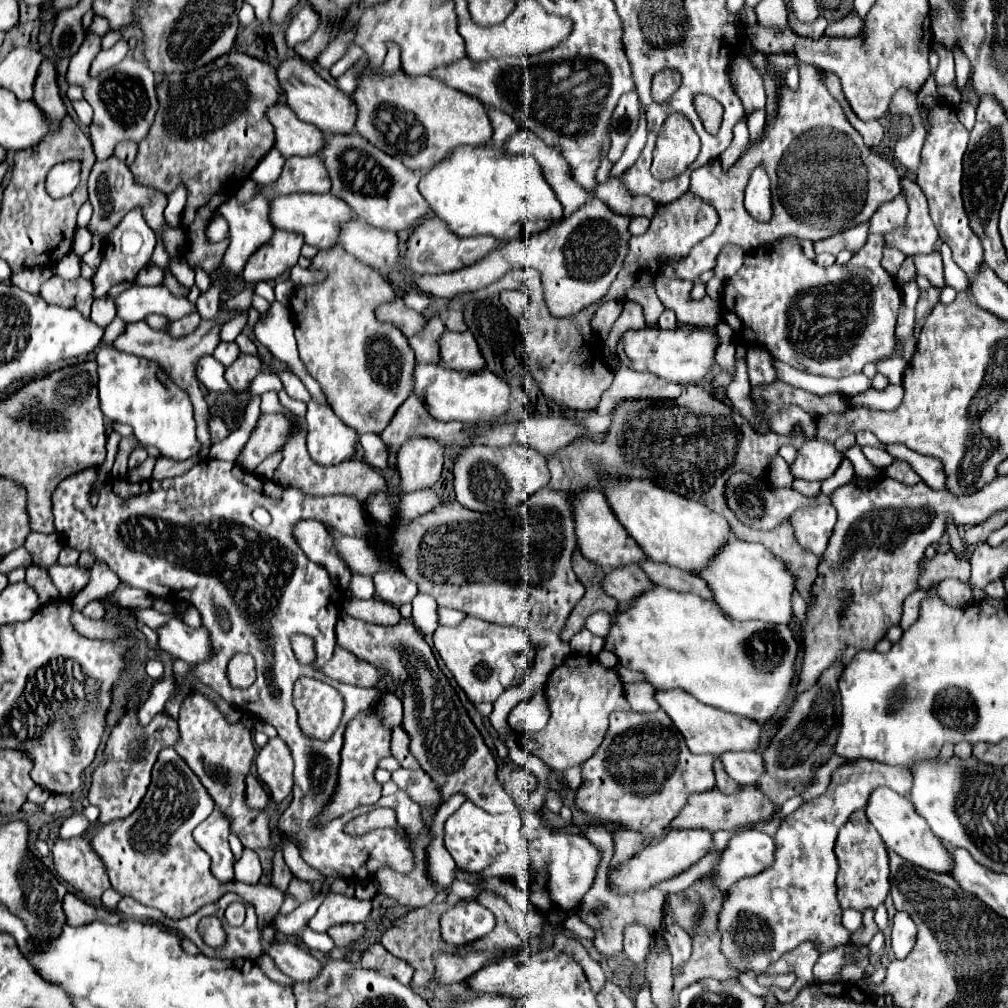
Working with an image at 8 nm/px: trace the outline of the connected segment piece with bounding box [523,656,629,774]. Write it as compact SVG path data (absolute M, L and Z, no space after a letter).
M569 656L557 666L549 674L545 696L551 708L551 720L543 730L529 734L523 748L541 758L557 774L563 774L567 768L577 766L587 760L587 756L595 754L607 732L607 716L613 710L629 710L617 672L603 668L591 656Z

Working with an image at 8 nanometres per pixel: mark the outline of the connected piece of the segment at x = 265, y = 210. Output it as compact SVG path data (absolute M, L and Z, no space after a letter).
M255 196L247 204L237 204L235 200L227 200L219 208L219 212L227 218L229 236L231 236L231 244L229 244L229 248L227 248L225 256L223 256L223 268L231 278L239 278L239 274L243 272L243 266L247 264L249 256L253 252L257 252L257 248L261 248L273 236L273 226L269 222L269 200L265 200L263 196Z

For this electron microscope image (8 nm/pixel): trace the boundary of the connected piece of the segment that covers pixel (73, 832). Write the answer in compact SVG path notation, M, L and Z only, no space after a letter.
M75 812L71 816L67 816L61 824L61 830L59 830L59 836L61 838L73 838L77 836L79 832L83 832L83 828L89 824L89 820L85 818L83 812Z

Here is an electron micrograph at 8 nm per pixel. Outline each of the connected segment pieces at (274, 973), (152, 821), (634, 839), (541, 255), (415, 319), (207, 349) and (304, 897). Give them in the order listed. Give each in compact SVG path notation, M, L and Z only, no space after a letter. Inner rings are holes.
M263 954L263 956L259 956L257 960L257 966L267 974L267 978L271 978L273 982L277 982L277 984L281 984L281 986L289 986L293 980L289 978L289 976L285 976L285 974L281 974L279 970L277 970L277 966L267 958L267 954Z
M165 748L153 766L153 780L137 810L125 820L89 824L85 836L93 852L105 864L111 888L121 896L131 896L145 906L161 910L167 918L179 920L215 902L223 894L235 892L255 908L257 926L265 930L273 914L279 912L283 894L275 886L249 886L235 880L229 884L217 882L209 870L209 856L191 836L193 828L203 822L213 808L213 798L205 792L195 772L173 748Z
M617 828L613 840L615 840L615 854L609 868L617 868L621 862L629 860L641 848L641 836L627 828Z
M595 198L595 200L589 200L589 204L583 204L571 216L563 218L561 224L555 224L553 228L547 228L539 234L529 234L509 242L503 248L503 256L511 266L531 266L539 270L543 276L543 284L547 286L547 294L551 294L551 300L547 300L549 312L553 316L571 316L607 294L607 288L611 286L617 272L621 270L623 258L627 254L627 240L631 238L627 226L629 226L629 216L613 214L601 200ZM565 238L567 238L567 272L565 272Z
M395 298L389 304L381 304L381 308L377 308L375 316L381 322L389 322L389 324L397 326L403 332L405 338L411 338L413 334L417 334L423 328L423 324L425 324L423 316L417 314L415 310L405 308L401 298Z
M221 306L221 308L219 308L219 318L217 318L217 322L213 322L213 320L203 320L203 322L199 324L199 328L197 328L193 334L189 334L189 336L185 336L185 338L177 338L177 340L171 338L165 330L153 330L147 322L135 322L135 324L129 324L127 332L125 332L123 336L119 336L119 338L113 342L113 346L115 346L117 350L129 352L129 354L137 354L137 356L141 356L141 358L147 358L147 360L153 360L153 362L161 364L161 368L165 368L165 372L169 372L169 376L177 382L177 386L183 388L183 390L191 396L191 402L193 402L193 406L195 406L197 438L199 438L201 444L203 444L203 450L201 450L199 456L201 456L203 460L209 458L209 448L211 448L209 430L207 430L207 416L209 416L209 410L207 410L207 404L205 404L205 400L203 400L199 382L197 382L197 378L195 378L195 362L197 362L197 358L203 356L203 354L213 354L215 346L219 344L221 324L229 322L231 318L239 316L239 314L243 314L243 312L239 312L239 310L237 310L237 312L231 312L231 310L227 310L225 306Z
M293 878L293 880L291 880L291 884L289 884L289 894L291 894L297 902L307 902L307 900L311 900L311 898L315 896L315 892L311 892L309 884L301 882L299 878Z

